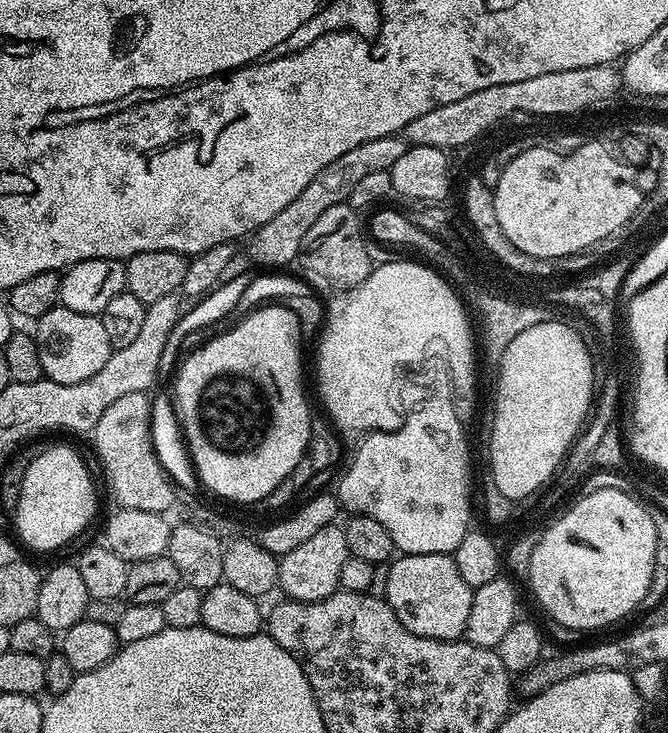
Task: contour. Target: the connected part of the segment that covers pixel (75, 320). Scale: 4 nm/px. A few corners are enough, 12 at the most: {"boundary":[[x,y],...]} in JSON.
{"boundary":[[63,306],[35,321],[45,377],[94,378],[114,350],[99,316]]}

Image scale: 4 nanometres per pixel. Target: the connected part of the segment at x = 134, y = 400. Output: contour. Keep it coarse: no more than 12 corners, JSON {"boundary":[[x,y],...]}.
{"boundary":[[148,392],[102,410],[90,439],[121,508],[167,513],[177,489]]}

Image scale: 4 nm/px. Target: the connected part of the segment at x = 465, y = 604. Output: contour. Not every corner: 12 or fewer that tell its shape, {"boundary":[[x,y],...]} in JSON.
{"boundary":[[449,554],[397,555],[383,599],[410,634],[459,640],[474,589]]}

